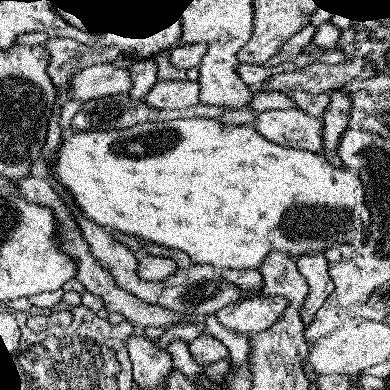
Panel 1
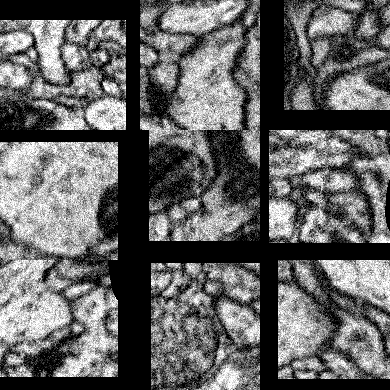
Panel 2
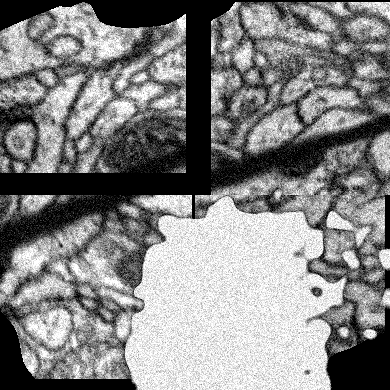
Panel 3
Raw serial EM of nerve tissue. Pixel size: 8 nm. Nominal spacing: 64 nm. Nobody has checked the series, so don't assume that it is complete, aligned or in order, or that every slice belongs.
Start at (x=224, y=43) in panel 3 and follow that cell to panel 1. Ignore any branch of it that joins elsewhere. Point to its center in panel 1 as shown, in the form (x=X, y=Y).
(x=292, y=49)

